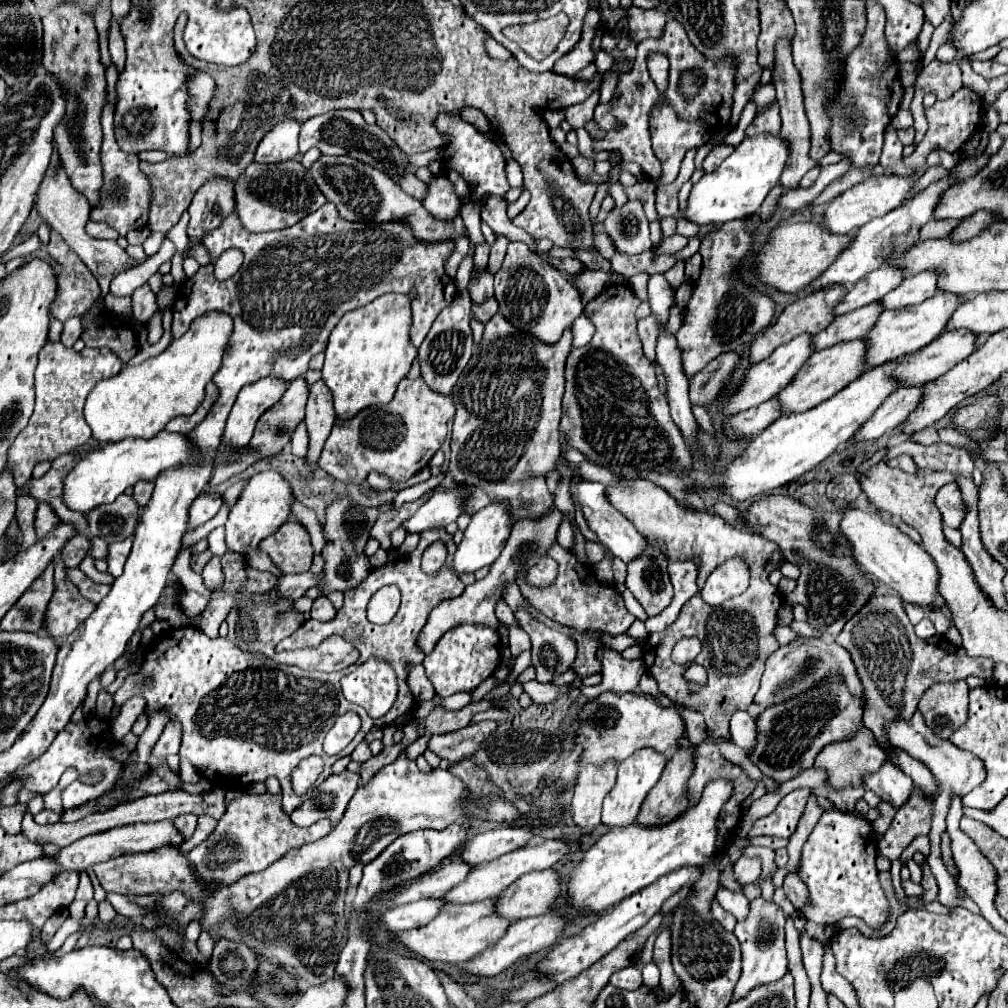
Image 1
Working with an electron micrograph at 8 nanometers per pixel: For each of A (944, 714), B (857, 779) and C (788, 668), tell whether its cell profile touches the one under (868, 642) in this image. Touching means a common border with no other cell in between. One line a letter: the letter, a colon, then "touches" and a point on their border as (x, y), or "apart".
A: touches (933, 685)
B: touches (875, 738)
C: touches (853, 664)

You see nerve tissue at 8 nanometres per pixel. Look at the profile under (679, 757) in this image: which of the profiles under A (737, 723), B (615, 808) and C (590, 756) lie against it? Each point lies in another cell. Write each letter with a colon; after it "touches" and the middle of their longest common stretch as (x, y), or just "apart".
A: apart
B: touches (651, 789)
C: touches (674, 752)

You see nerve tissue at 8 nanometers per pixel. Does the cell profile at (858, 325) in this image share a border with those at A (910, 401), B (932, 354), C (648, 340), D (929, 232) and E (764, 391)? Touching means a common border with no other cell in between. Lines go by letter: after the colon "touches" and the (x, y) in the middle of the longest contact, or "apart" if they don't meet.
A: apart
B: apart
C: apart
D: apart
E: touches (812, 343)

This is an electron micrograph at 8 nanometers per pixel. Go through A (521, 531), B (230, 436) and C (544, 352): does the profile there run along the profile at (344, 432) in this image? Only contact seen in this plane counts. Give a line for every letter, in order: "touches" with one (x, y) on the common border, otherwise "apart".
A: apart
B: apart
C: touches (455, 407)

